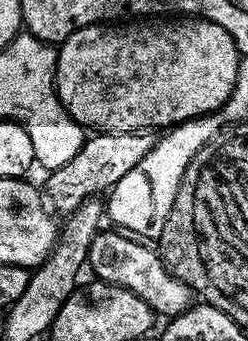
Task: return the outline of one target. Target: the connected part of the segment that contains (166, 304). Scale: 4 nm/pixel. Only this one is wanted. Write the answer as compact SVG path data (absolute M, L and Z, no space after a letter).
M107 230L100 231L99 235L96 236L93 243L91 243L91 254L89 257L89 268L92 268L95 271L94 275L98 277L98 279L103 280L107 284L116 284L117 286L121 286L125 290L133 290L133 294L137 294L137 298L141 298L142 300L147 303L147 305L156 312L160 317L163 318L170 318L172 316L180 316L184 310L187 308L192 307L193 304L193 293L187 285L183 284L181 281L178 280L171 272L171 269L167 267L166 264L163 263L163 257L159 255L158 251L154 247L146 248L144 241L139 238L132 238L130 235L124 234L122 231L119 230L111 230L115 232L107 232Z

